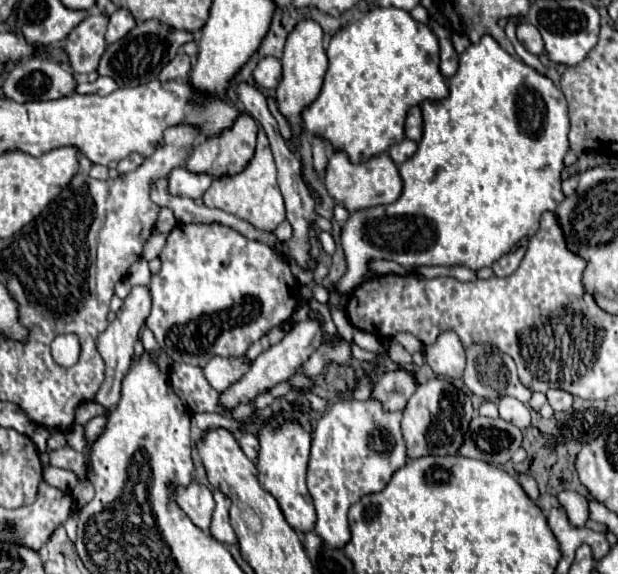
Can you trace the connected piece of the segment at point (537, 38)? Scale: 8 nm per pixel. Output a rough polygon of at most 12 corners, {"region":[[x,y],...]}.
{"region":[[517,26],[517,40],[535,56],[545,54],[539,30]]}

